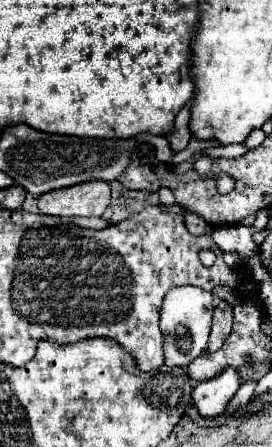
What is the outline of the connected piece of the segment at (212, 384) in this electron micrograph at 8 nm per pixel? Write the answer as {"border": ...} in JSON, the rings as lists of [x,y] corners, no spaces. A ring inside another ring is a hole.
{"border":[[[225,367],[221,375],[197,383],[191,393],[191,401],[201,415],[217,417],[219,413],[225,411],[227,403],[237,393],[239,385],[241,385],[239,371],[233,367]]]}

